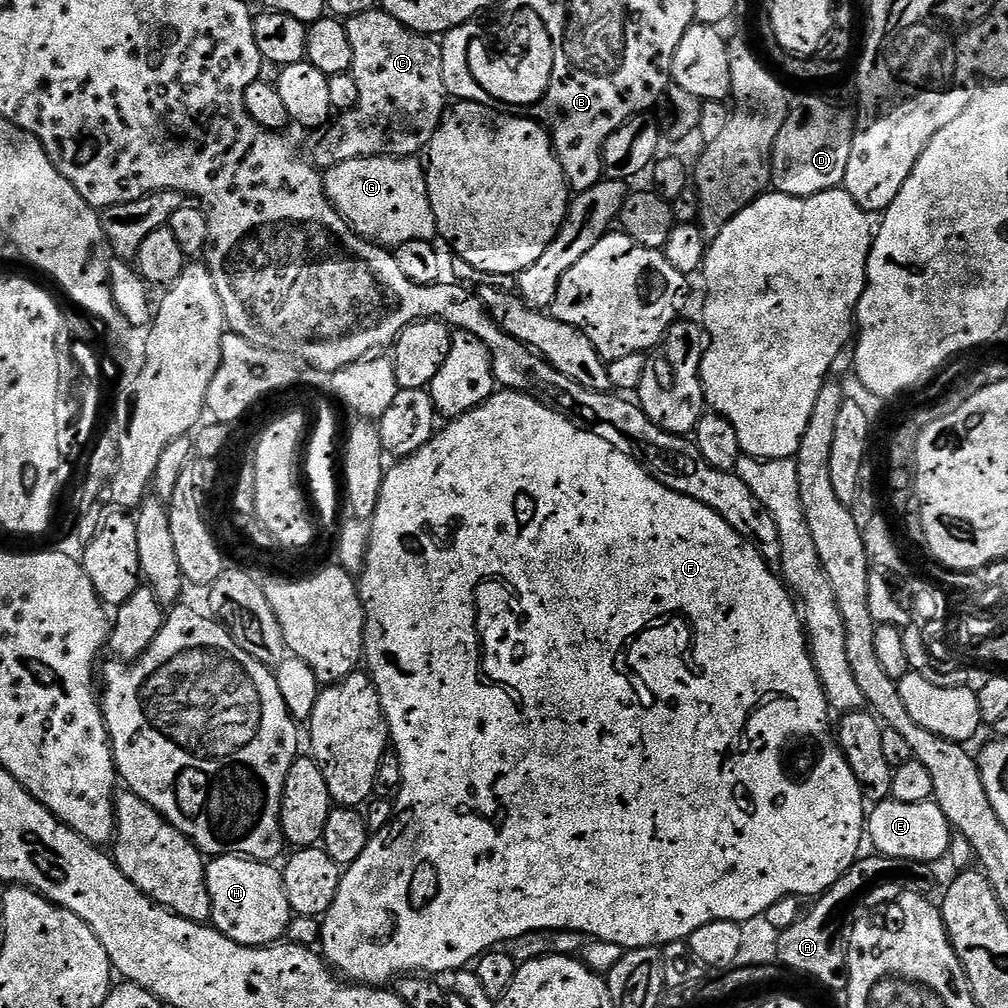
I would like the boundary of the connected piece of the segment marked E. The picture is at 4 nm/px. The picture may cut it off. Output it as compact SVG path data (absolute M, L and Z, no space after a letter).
M894 799L877 800L871 805L866 816L866 840L873 844L875 851L881 856L889 856L895 860L908 860L912 864L935 865L935 860L943 861L948 855L948 847L952 841L954 829L949 824L946 814L936 805L935 799L926 802L898 802Z

